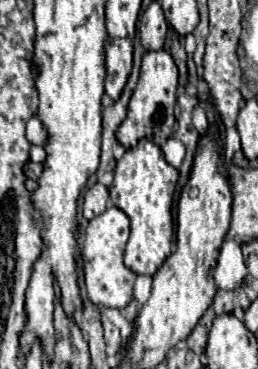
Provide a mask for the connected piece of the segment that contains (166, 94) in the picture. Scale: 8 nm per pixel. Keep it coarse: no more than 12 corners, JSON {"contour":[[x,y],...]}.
{"contour":[[143,55],[127,117],[115,133],[135,147],[173,135],[177,65]]}

